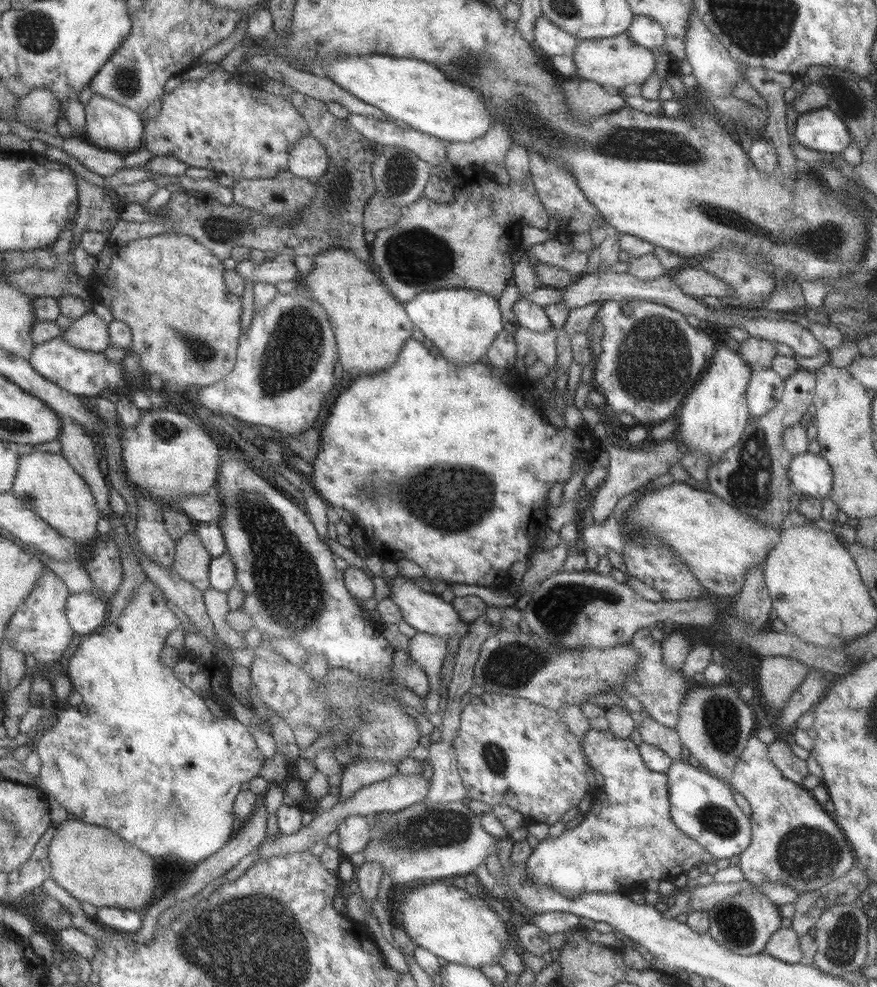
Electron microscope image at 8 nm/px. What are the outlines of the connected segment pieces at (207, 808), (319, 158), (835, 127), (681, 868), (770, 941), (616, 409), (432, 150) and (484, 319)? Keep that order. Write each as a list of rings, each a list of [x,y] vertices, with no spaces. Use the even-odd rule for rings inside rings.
[[[147,580],[133,594],[133,598],[120,616],[115,619],[115,622],[112,622],[103,632],[93,632],[84,636],[77,646],[77,650],[67,662],[67,676],[71,681],[73,691],[82,696],[85,714],[80,714],[77,708],[57,709],[56,722],[45,728],[33,740],[35,745],[33,751],[41,761],[38,773],[41,781],[40,788],[47,798],[55,799],[78,821],[112,830],[121,838],[125,838],[125,842],[131,842],[133,846],[137,846],[141,852],[145,852],[150,857],[173,853],[195,866],[196,862],[213,854],[232,838],[237,826],[232,809],[234,799],[241,791],[241,784],[259,774],[259,769],[263,766],[265,758],[255,746],[253,736],[249,733],[248,728],[230,716],[225,716],[223,719],[213,717],[203,703],[203,699],[191,692],[190,688],[185,688],[185,685],[175,678],[172,668],[161,663],[160,652],[165,643],[164,638],[171,630],[175,630],[177,626],[181,625],[179,618],[167,609],[163,593]]]
[[[310,133],[289,149],[287,162],[290,174],[309,180],[323,177],[329,167],[329,157],[326,150]]]
[[[824,107],[797,115],[793,136],[809,150],[840,153],[850,143],[847,129],[837,115]]]
[[[589,729],[583,734],[580,746],[590,767],[603,777],[603,784],[593,791],[593,800],[597,800],[601,806],[591,806],[557,838],[548,836],[537,843],[524,864],[526,877],[534,888],[546,886],[565,898],[575,898],[588,892],[619,892],[629,896],[634,891],[644,891],[647,880],[672,882],[691,868],[701,868],[715,862],[709,852],[671,822],[666,773],[649,770],[639,754],[638,746],[629,738],[619,738],[609,729]]]
[[[777,927],[767,939],[762,952],[788,963],[799,963],[802,959],[799,938],[791,927]]]
[[[636,300],[605,301],[601,303],[594,317],[603,325],[603,334],[600,335],[599,342],[601,353],[597,356],[594,373],[589,381],[591,388],[602,394],[606,406],[616,415],[619,416],[621,412],[631,414],[635,425],[660,423],[671,418],[675,408],[681,406],[708,366],[717,342],[699,327],[691,327],[685,321],[685,315],[658,303]],[[625,306],[631,310],[628,316],[622,314]]]
[[[351,113],[346,119],[368,141],[382,146],[399,146],[418,156],[430,167],[446,165],[446,150],[439,138],[423,134],[394,120],[377,120]]]
[[[441,288],[416,294],[409,302],[404,303],[404,310],[414,328],[431,341],[436,352],[442,355],[446,362],[459,366],[484,361],[488,346],[493,342],[495,335],[503,330],[497,299],[469,288]]]

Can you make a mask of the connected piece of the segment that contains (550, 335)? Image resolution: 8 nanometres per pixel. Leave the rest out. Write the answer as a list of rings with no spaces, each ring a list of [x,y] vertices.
[[[519,325],[512,333],[516,344],[517,356],[525,356],[532,352],[536,360],[544,362],[550,372],[556,363],[556,340],[558,332],[553,327],[549,327],[543,332],[535,332]]]

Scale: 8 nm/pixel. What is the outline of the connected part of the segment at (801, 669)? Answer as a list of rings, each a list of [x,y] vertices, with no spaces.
[[[787,656],[762,658],[757,672],[759,692],[775,714],[785,706],[784,702],[797,690],[808,673],[807,665]]]

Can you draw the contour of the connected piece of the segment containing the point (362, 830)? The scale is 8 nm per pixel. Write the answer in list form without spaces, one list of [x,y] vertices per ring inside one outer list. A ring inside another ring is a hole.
[[[346,816],[337,826],[338,850],[344,857],[361,852],[370,841],[371,824],[368,816]]]

